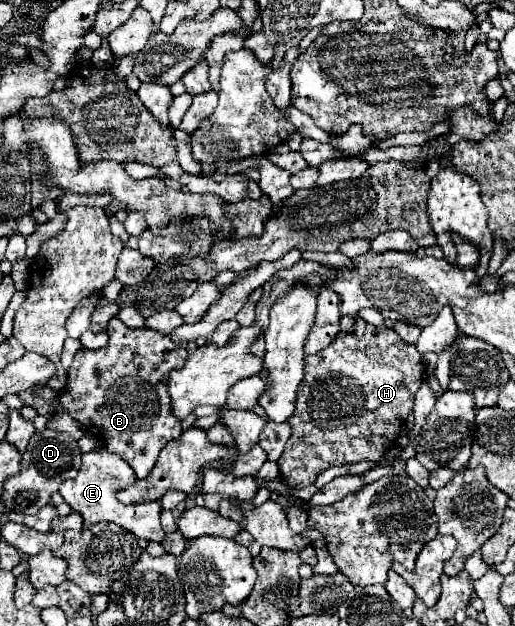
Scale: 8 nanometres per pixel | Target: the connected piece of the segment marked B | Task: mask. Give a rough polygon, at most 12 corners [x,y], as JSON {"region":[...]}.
{"region":[[109,329],[73,357],[61,411],[143,479],[181,435],[151,329]]}

